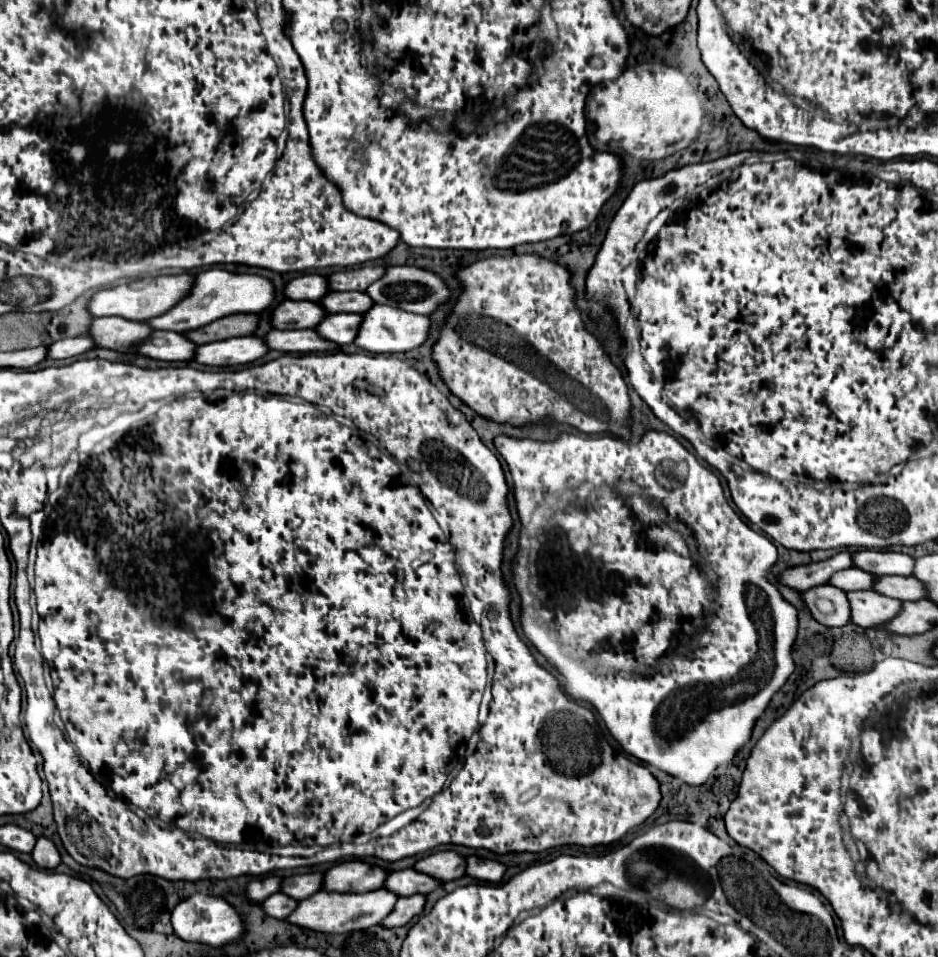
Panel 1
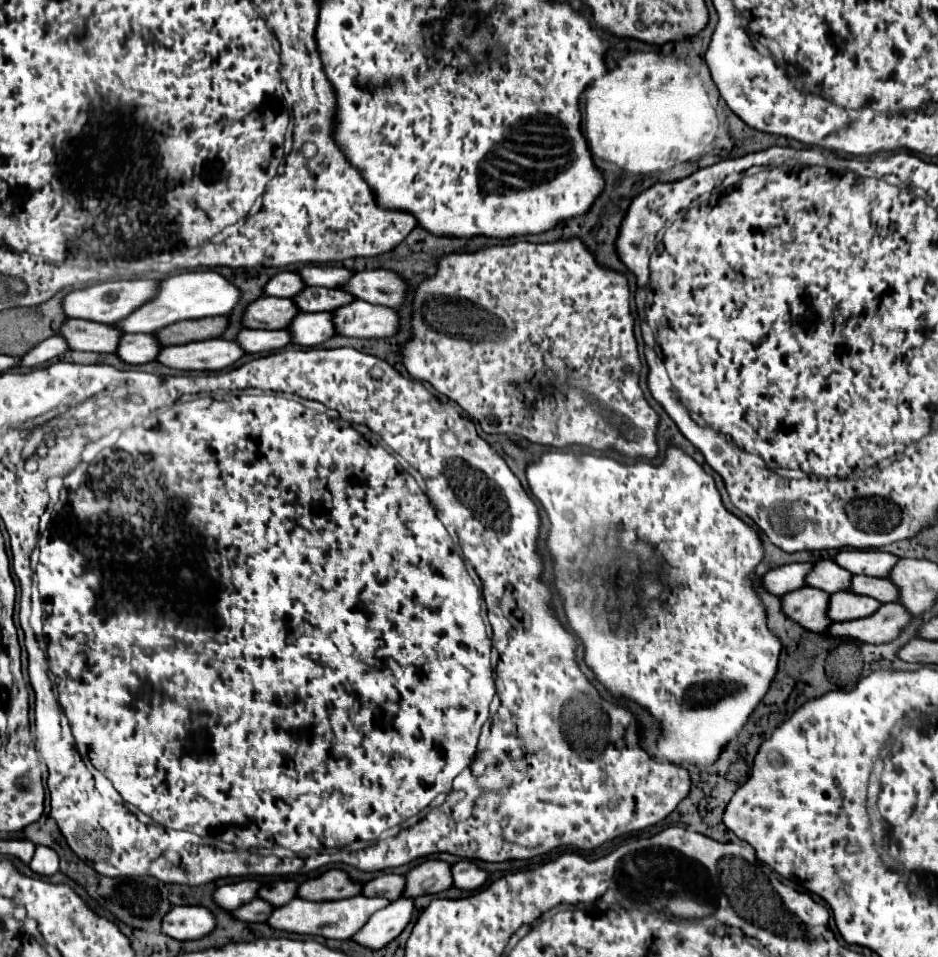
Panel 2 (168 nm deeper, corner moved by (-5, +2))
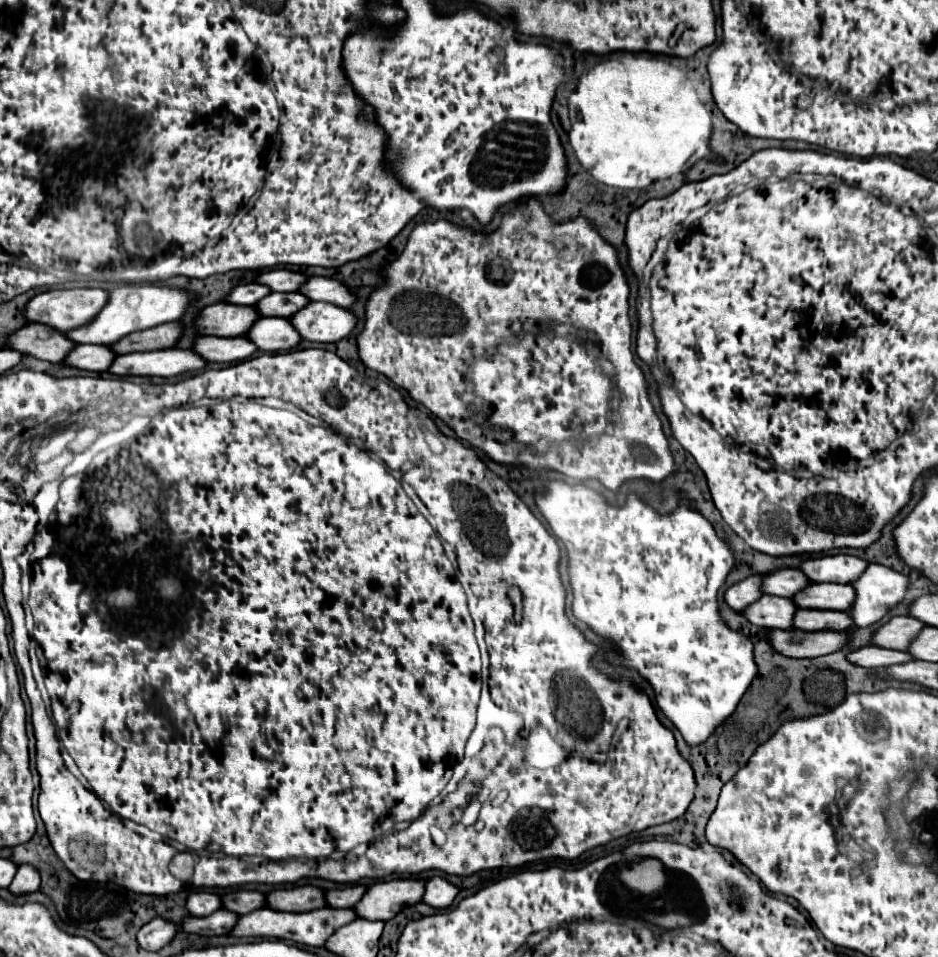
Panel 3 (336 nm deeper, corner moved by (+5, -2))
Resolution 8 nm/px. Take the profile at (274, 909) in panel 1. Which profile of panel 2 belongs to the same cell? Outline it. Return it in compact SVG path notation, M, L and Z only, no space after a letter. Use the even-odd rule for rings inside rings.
M258 897L258 899L254 899L252 903L246 903L244 907L232 911L232 915L234 915L236 919L240 919L240 921L256 923L256 921L266 921L266 919L272 915L274 909L276 909L276 907L274 907L272 903L268 903L268 901L264 901L264 899Z

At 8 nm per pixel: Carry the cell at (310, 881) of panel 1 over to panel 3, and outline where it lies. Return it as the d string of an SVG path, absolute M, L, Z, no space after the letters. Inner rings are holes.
M230 891L222 895L222 909L228 909L236 915L246 915L264 905L266 905L266 899L258 891Z

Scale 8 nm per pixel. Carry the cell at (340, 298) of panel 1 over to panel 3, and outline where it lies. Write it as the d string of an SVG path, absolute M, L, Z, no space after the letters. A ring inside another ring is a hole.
M270 293L256 303L256 311L260 317L290 317L306 303L310 301L300 293Z

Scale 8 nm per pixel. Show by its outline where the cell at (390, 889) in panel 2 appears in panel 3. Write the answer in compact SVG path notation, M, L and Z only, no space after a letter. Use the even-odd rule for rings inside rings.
M358 885L358 887L346 887L346 889L332 889L332 891L326 891L324 893L324 899L326 899L326 905L328 907L354 907L360 897L364 895L366 887Z

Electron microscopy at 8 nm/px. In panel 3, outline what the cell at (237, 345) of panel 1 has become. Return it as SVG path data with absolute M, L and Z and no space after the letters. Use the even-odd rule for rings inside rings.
M162 349L162 351L146 351L146 353L130 353L130 355L118 355L112 365L108 367L108 373L116 377L174 377L182 371L190 369L202 369L206 363L194 351L190 349Z

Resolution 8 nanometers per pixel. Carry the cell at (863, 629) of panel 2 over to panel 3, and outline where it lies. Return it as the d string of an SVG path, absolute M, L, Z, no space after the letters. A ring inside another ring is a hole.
M768 629L766 641L774 651L778 651L784 657L792 659L806 659L806 657L820 657L838 651L848 639L848 633L836 633L836 631L822 631L822 633L806 633L798 629Z

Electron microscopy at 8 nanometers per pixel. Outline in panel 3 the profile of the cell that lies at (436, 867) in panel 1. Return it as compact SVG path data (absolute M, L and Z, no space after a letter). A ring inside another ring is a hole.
M394 879L384 883L374 883L356 903L354 913L360 919L388 921L402 909L418 903L422 899L424 881L414 879Z

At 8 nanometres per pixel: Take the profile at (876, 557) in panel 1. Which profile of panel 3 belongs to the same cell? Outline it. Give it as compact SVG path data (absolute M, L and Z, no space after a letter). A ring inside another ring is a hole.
M832 555L806 559L800 563L800 571L810 583L852 583L868 567L864 559L852 555Z

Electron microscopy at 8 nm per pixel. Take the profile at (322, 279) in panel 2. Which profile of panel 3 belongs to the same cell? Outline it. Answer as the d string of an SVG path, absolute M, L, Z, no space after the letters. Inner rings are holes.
M272 269L272 271L262 271L256 277L256 283L266 285L270 291L298 291L300 283L306 281L306 277L302 273L294 273L288 269Z

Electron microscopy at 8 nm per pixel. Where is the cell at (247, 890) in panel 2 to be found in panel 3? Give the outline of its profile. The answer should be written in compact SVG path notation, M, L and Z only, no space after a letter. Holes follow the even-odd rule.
M198 891L198 893L192 893L186 901L186 909L190 915L194 917L208 917L210 913L218 911L218 895L214 893L204 893L204 891Z

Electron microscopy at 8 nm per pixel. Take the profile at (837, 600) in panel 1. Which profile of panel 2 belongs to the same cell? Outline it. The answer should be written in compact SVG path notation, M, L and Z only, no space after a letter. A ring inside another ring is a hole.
M806 585L784 595L782 609L804 629L824 633L832 625L832 619L828 617L828 601L830 595L826 591L818 591L816 587Z

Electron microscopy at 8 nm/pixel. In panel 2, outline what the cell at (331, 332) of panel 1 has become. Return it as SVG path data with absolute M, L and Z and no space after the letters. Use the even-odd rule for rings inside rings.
M300 313L288 327L294 343L302 347L316 347L336 335L332 313Z

